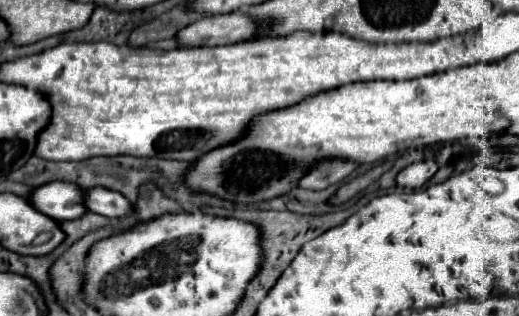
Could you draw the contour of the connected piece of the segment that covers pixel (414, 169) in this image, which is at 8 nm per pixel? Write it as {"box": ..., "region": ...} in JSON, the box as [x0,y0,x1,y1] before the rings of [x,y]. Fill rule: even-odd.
{"box":[396,160,438,188],"region":[[[434,160],[410,164],[396,176],[396,184],[402,188],[420,188],[424,182],[428,182],[438,170],[438,164]]]}

